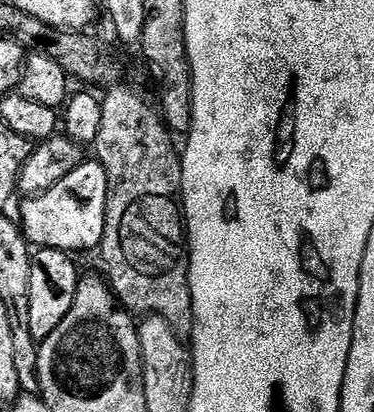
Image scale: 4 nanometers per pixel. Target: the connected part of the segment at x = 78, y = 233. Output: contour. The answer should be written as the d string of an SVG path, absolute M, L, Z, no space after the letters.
M85 161L69 177L61 177L53 189L22 200L18 218L23 235L36 248L52 247L58 251L76 253L91 251L100 246L105 233L107 212L107 174L97 161Z

